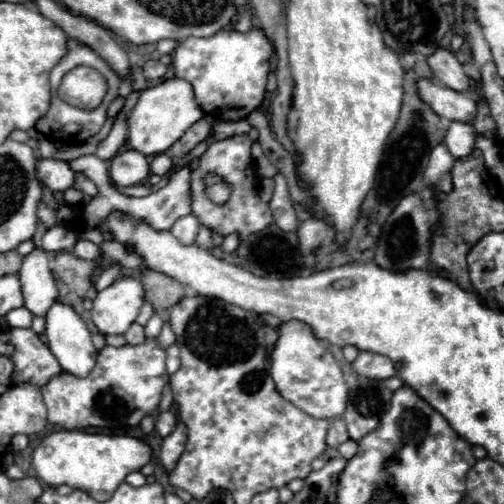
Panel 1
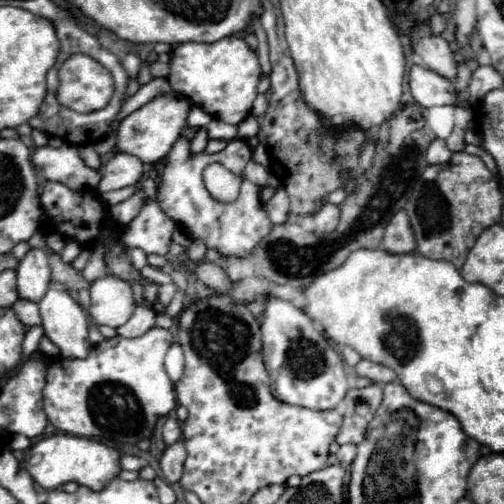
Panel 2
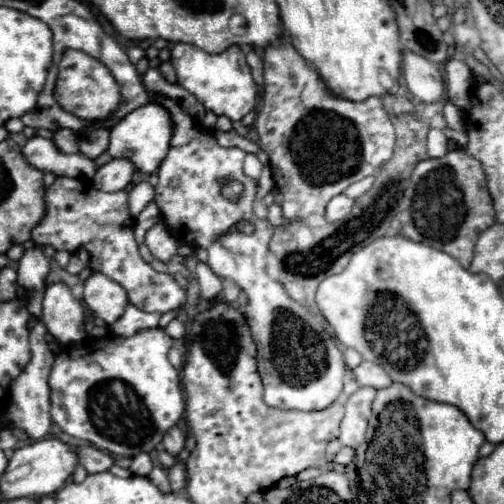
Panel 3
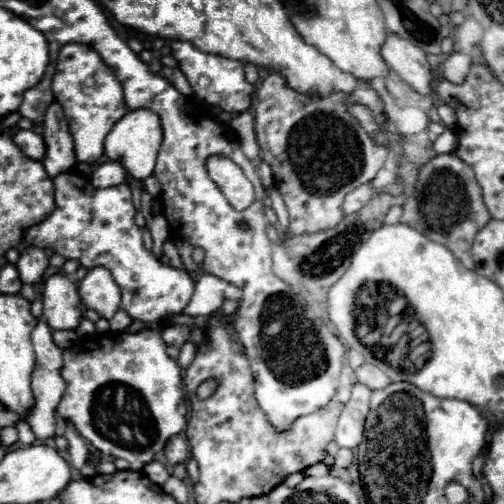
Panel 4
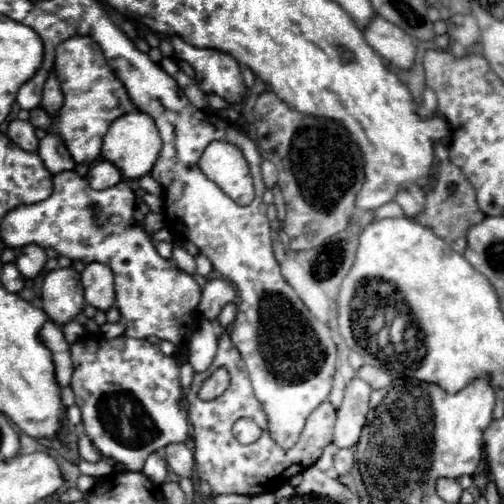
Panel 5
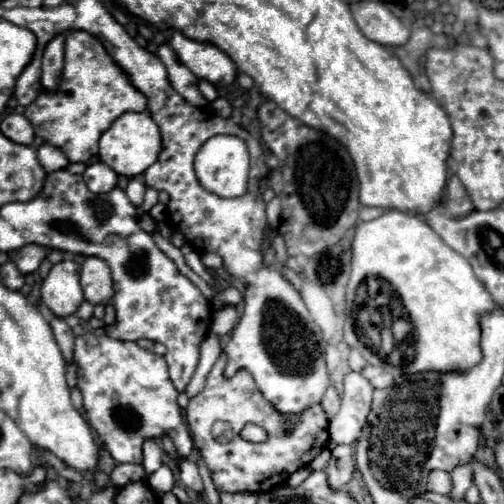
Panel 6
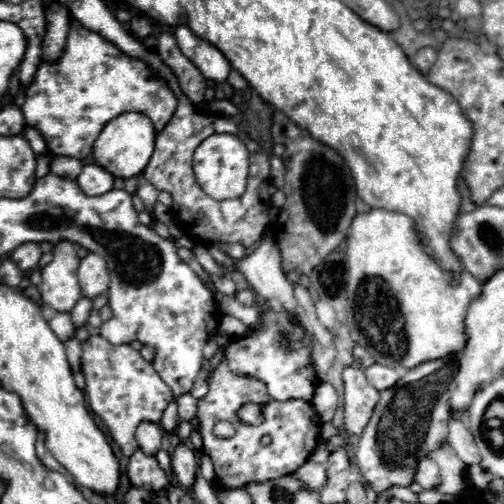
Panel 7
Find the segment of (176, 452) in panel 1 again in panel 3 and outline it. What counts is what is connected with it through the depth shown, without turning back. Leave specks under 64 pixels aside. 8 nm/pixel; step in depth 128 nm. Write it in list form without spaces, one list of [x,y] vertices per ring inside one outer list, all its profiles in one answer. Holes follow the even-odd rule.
[[[176,456],[176,464],[168,470],[168,478],[170,478],[172,492],[182,492],[182,488],[186,486],[186,466],[178,456]]]

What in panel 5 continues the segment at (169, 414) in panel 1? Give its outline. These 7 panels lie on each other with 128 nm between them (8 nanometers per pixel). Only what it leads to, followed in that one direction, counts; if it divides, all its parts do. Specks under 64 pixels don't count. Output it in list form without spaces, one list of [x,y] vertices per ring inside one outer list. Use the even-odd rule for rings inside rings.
[[[186,442],[180,444],[168,444],[166,446],[166,462],[170,466],[172,472],[176,472],[182,478],[190,478],[192,476],[192,468],[194,468],[194,456],[192,450]]]

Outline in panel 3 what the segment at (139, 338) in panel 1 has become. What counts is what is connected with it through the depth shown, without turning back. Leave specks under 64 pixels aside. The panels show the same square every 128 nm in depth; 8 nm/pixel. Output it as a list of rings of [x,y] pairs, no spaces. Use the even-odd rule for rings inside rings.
[[[128,304],[124,316],[120,320],[116,320],[116,324],[108,326],[108,330],[116,336],[134,336],[140,330],[156,328],[160,317],[159,313],[144,312],[144,310],[136,308],[134,304]]]

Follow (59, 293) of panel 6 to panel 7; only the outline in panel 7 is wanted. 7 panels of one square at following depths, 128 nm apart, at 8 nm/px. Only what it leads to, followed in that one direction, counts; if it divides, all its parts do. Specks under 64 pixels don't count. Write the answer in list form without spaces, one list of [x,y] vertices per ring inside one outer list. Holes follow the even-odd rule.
[[[70,242],[54,246],[54,260],[42,270],[42,284],[38,286],[42,302],[58,312],[70,312],[80,300],[80,286],[76,280],[78,256]]]

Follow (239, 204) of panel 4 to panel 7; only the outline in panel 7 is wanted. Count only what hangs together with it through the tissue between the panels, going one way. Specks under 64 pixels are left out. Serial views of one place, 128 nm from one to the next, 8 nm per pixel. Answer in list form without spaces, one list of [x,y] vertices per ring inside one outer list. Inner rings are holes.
[[[212,134],[208,136],[194,152],[194,174],[200,184],[200,188],[216,198],[238,198],[246,190],[246,178],[248,178],[248,150],[234,134]]]

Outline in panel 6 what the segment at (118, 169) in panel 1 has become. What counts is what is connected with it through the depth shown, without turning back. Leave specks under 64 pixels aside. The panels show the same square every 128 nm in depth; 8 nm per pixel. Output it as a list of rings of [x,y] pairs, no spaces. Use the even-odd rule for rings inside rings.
[[[104,162],[90,164],[82,176],[84,176],[86,186],[96,194],[110,192],[118,182],[118,174],[112,168],[108,168]]]

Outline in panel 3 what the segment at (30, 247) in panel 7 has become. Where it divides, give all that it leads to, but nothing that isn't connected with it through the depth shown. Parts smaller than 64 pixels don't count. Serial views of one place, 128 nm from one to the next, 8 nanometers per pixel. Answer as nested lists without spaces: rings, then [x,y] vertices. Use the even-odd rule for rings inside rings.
[[[28,248],[18,260],[18,286],[26,290],[42,290],[50,272],[50,260],[40,248]]]

